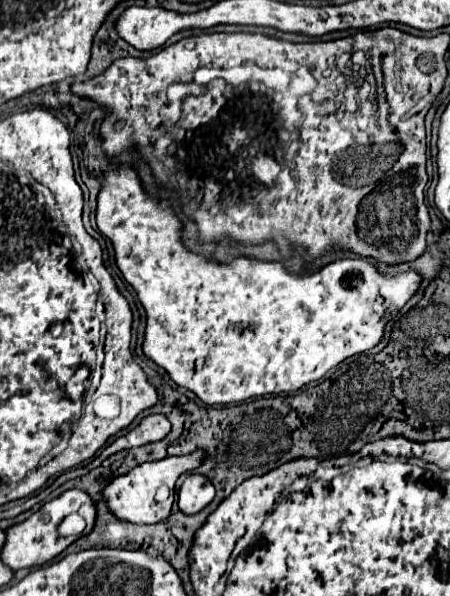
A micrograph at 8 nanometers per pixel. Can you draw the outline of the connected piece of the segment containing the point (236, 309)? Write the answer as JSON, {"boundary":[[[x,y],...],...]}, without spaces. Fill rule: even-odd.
{"boundary":[[[128,166],[114,168],[106,176],[106,180],[102,182],[102,190],[98,194],[96,224],[98,224],[98,230],[106,238],[110,238],[110,242],[114,246],[116,264],[118,264],[122,276],[126,278],[126,282],[130,282],[134,286],[134,290],[138,292],[138,298],[140,298],[142,306],[146,308],[146,334],[144,334],[144,344],[142,344],[144,354],[150,360],[154,360],[160,368],[164,368],[178,386],[194,392],[208,406],[234,404],[234,402],[242,402],[242,400],[248,400],[248,398],[254,398],[254,396],[264,396],[264,394],[294,392],[294,390],[302,388],[304,384],[320,380],[330,368],[334,368],[342,360],[346,360],[346,358],[350,358],[354,354],[360,354],[364,350],[374,348],[380,342],[382,334],[384,334],[386,322],[392,320],[398,314],[398,310],[406,304],[406,300],[410,300],[410,296],[418,290],[418,284],[420,284],[420,276],[416,272],[412,272],[412,270],[396,274],[396,276],[380,276],[376,272],[376,268],[368,260],[348,260],[348,258],[336,260],[336,262],[324,266],[320,272],[316,272],[316,274],[304,274],[304,276],[290,274],[278,262],[260,262],[260,260],[248,260],[248,258],[242,258],[242,256],[234,258],[234,262],[228,264],[228,266],[220,266],[212,258],[202,258],[198,254],[192,254],[192,252],[188,252],[180,244],[180,220],[174,216],[174,212],[170,210],[170,206],[166,202],[164,204],[156,202],[154,198],[148,198],[144,194],[136,172],[130,170]],[[198,358],[206,358],[206,364],[200,370],[196,370],[196,360]]]}

